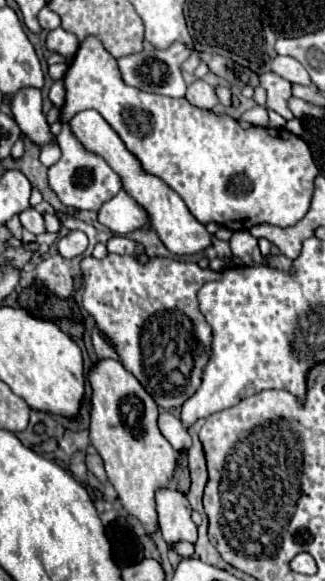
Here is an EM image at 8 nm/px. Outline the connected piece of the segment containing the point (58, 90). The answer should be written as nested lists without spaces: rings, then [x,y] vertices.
[[[56,80],[56,82],[52,84],[48,98],[50,98],[50,102],[52,102],[56,108],[62,108],[62,106],[64,106],[64,100],[66,100],[66,98],[64,98],[64,84],[62,84],[62,80]]]

